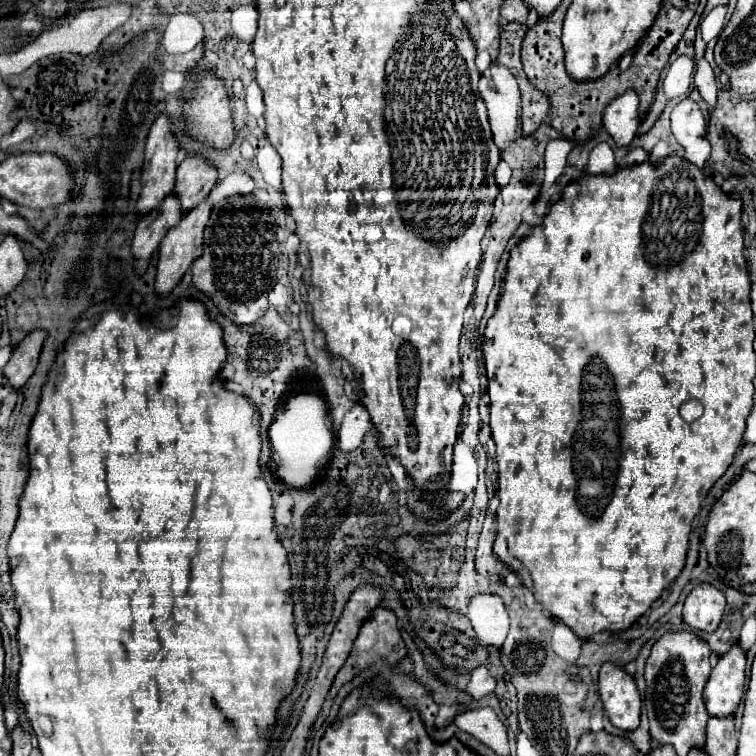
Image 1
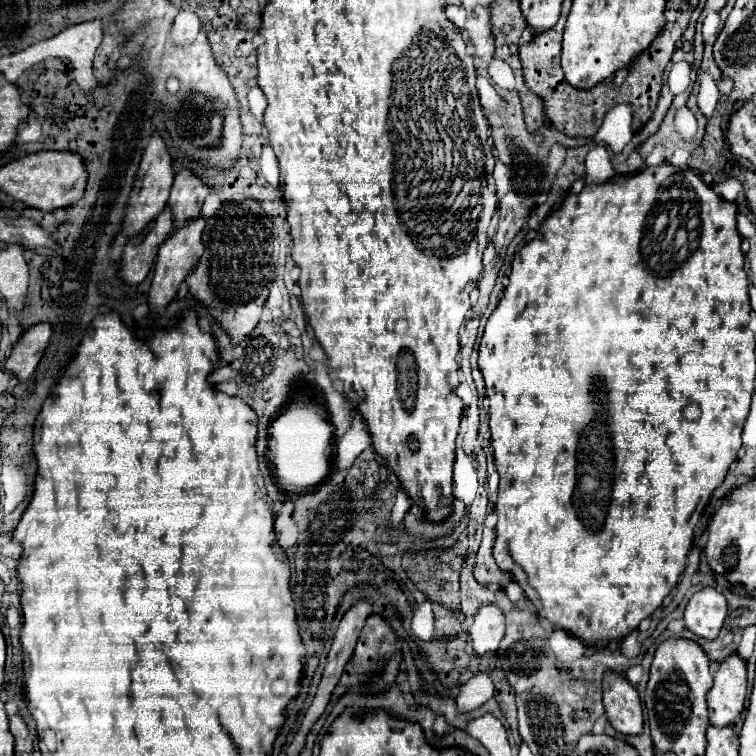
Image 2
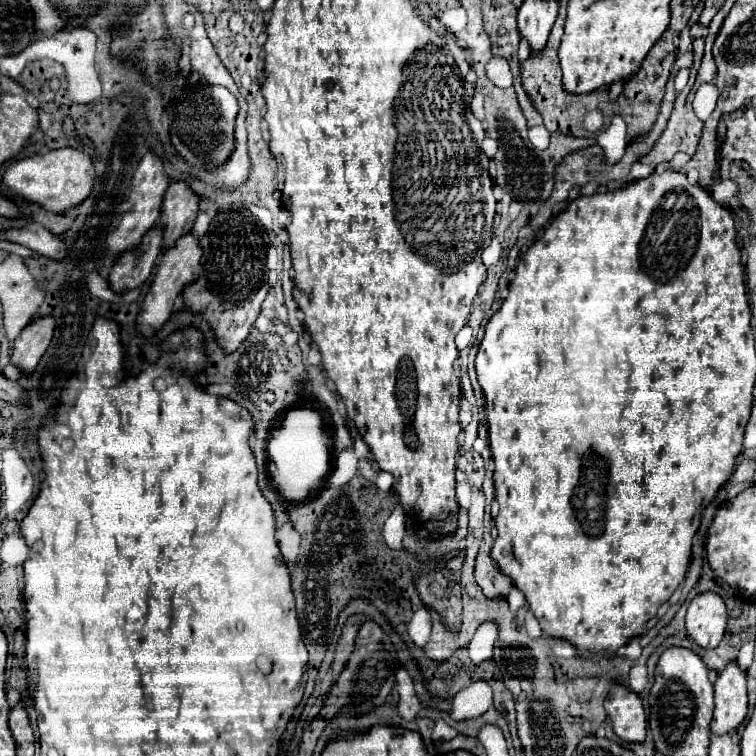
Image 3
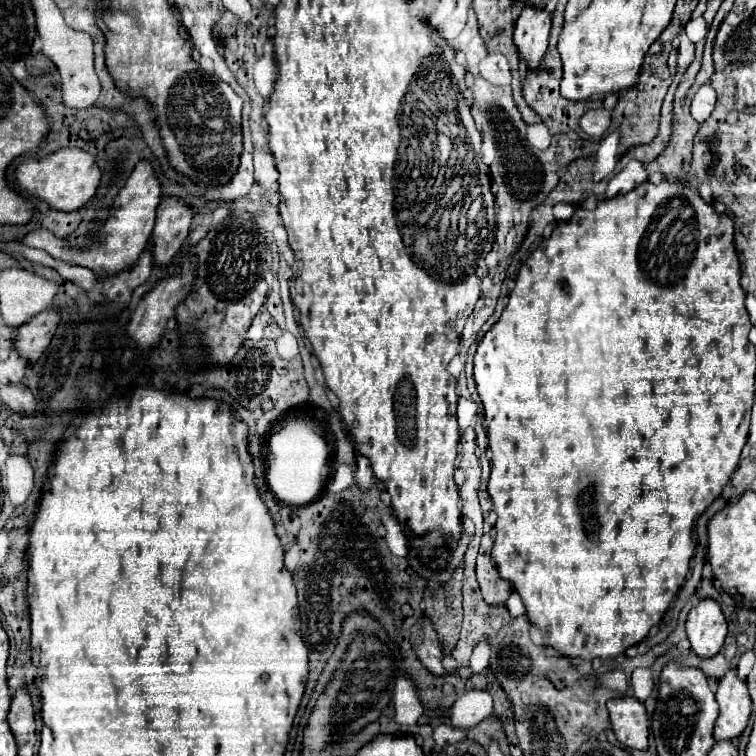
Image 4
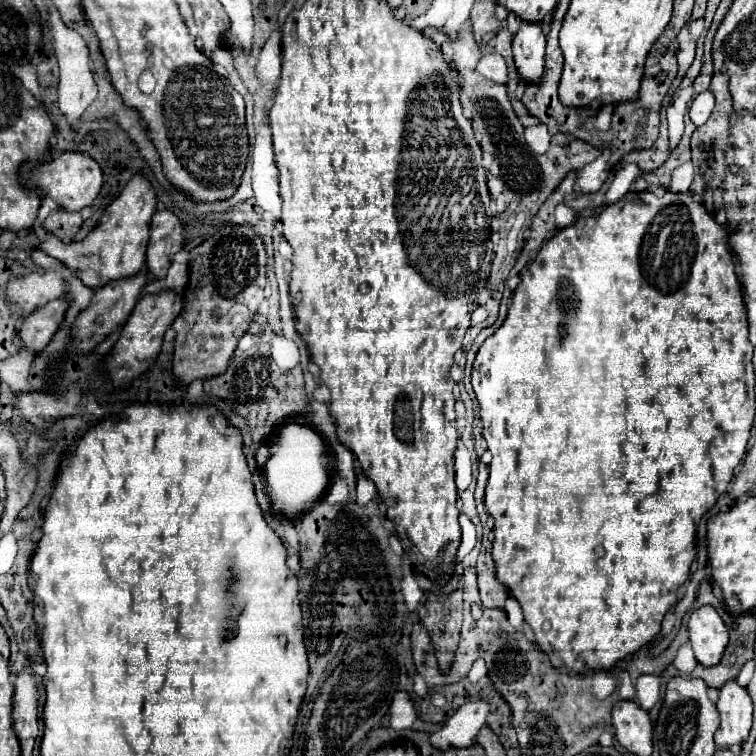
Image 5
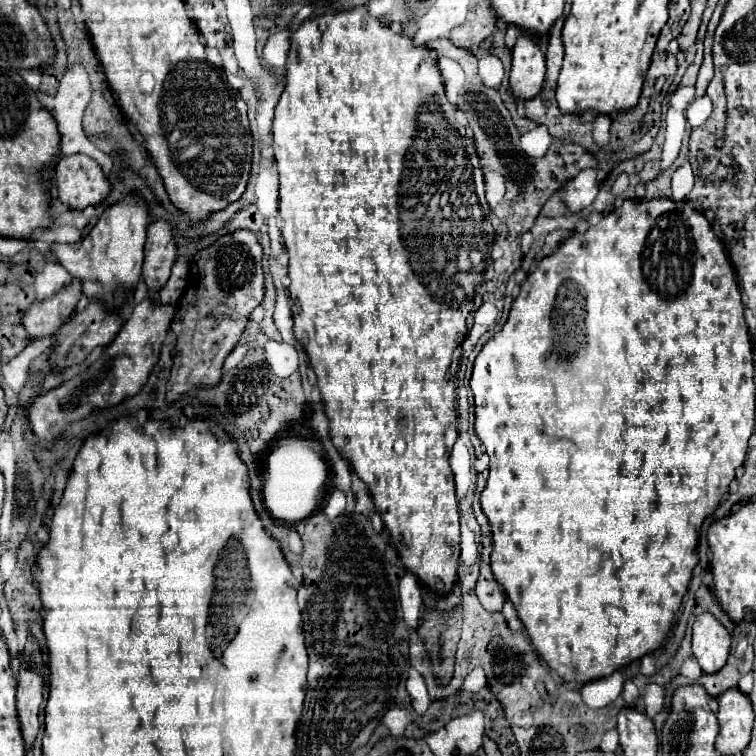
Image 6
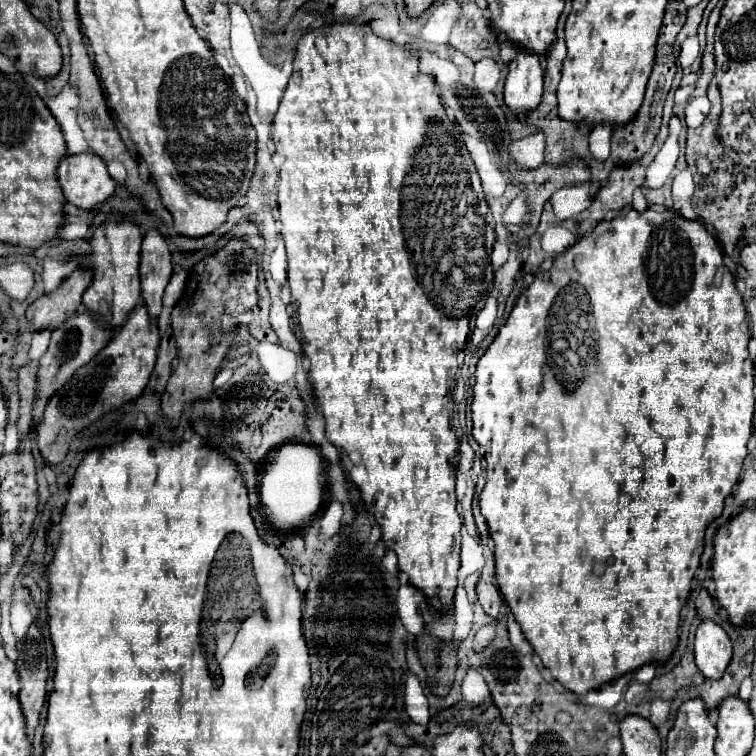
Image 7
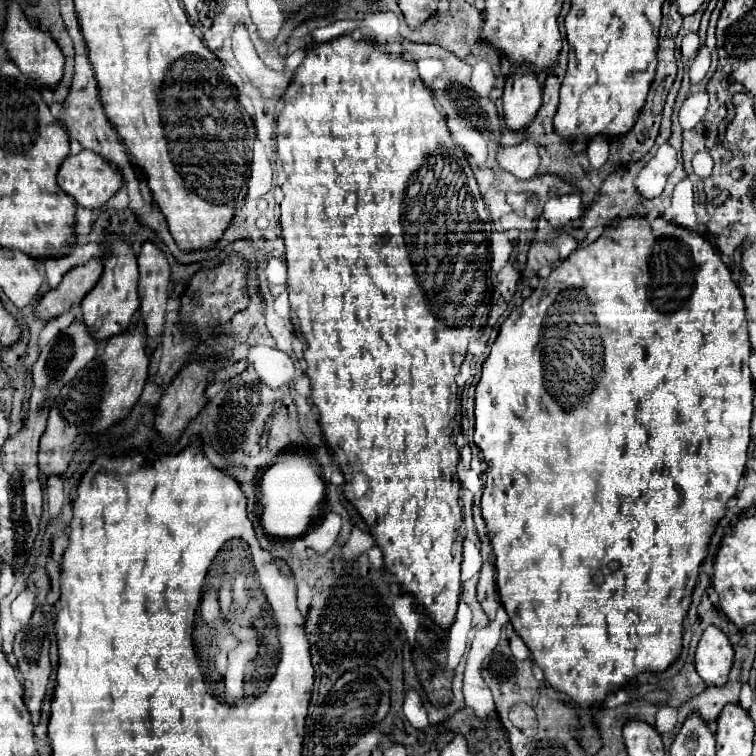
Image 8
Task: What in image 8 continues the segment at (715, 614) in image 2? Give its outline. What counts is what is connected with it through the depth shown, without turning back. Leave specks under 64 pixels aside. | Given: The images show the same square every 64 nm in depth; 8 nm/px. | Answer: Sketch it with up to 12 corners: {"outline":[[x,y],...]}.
{"outline":[[708,626],[696,648],[706,686],[724,686],[734,650],[724,632]]}

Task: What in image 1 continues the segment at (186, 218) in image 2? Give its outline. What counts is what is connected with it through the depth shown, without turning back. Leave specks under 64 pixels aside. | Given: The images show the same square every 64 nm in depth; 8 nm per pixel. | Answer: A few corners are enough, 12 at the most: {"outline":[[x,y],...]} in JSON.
{"outline":[[200,156],[176,172],[182,212],[196,208],[216,184],[216,168]]}

